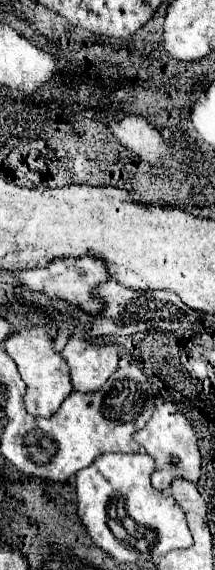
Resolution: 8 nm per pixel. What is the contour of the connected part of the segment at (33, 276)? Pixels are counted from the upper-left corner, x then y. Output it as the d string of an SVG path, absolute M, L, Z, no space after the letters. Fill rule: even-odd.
M80 257L80 259L60 259L60 261L52 261L46 267L36 267L36 269L28 269L22 271L18 275L18 279L22 281L22 285L26 289L32 291L40 291L46 293L50 297L58 297L64 299L72 305L78 305L80 309L96 315L98 309L102 309L102 301L98 301L98 297L94 297L94 289L98 285L102 285L102 281L110 281L110 273L106 273L106 263L94 259L94 257Z

